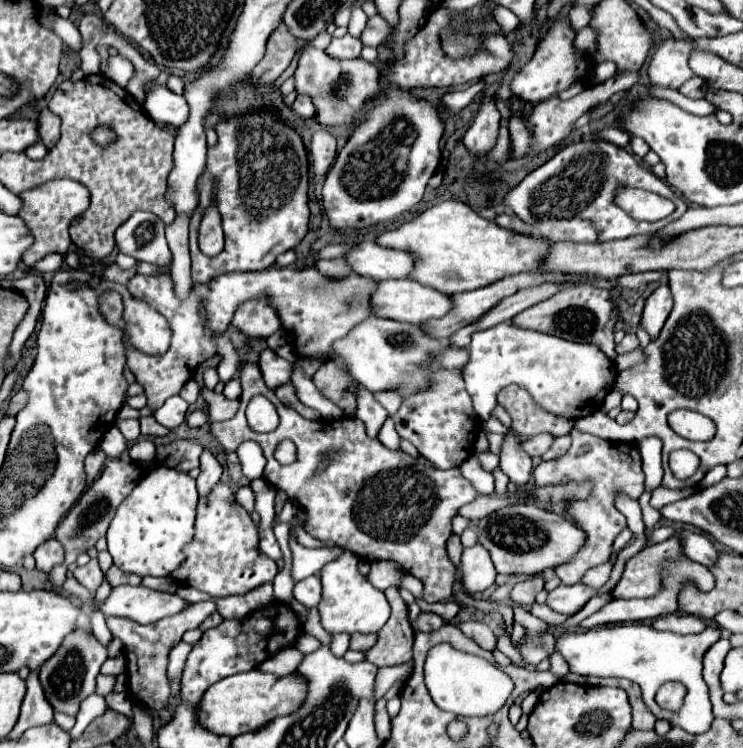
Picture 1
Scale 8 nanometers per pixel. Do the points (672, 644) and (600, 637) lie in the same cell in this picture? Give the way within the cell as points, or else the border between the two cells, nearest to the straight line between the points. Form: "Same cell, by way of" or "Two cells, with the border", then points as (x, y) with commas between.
Same cell, by way of (636, 639)

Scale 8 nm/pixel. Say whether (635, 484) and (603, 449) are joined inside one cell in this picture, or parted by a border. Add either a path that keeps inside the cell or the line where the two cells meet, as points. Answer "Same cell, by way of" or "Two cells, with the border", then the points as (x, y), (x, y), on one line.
Same cell, by way of (616, 469)

